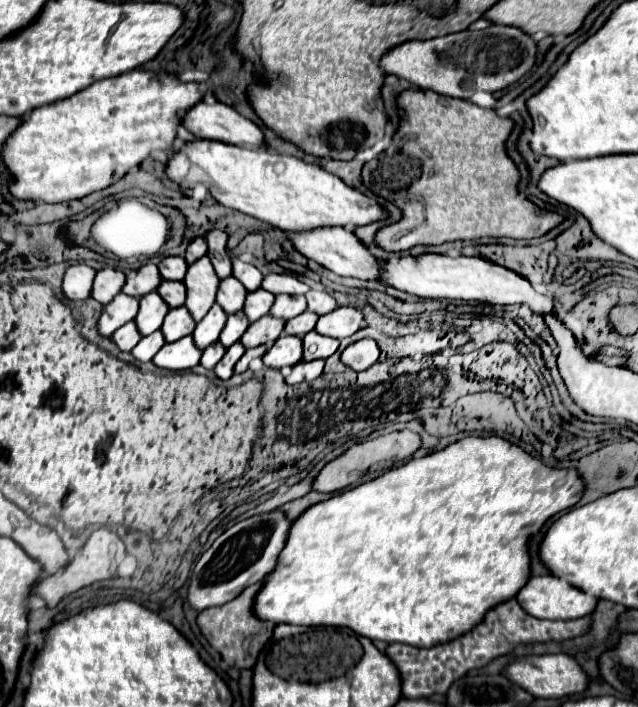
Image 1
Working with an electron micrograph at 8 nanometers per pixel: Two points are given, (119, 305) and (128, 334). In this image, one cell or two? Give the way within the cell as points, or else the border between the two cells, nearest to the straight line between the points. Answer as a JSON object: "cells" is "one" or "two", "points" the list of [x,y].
{"cells":"two","points":[[109,337],[118,328],[121,328],[124,324],[134,321]]}

